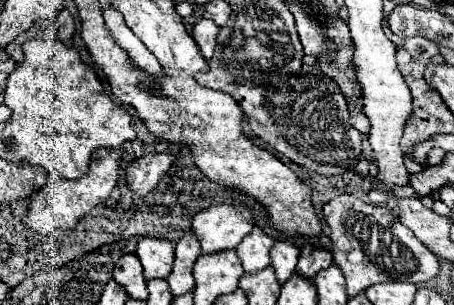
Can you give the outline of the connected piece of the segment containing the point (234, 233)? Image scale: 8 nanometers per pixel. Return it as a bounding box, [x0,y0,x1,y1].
[192,204,254,254]

